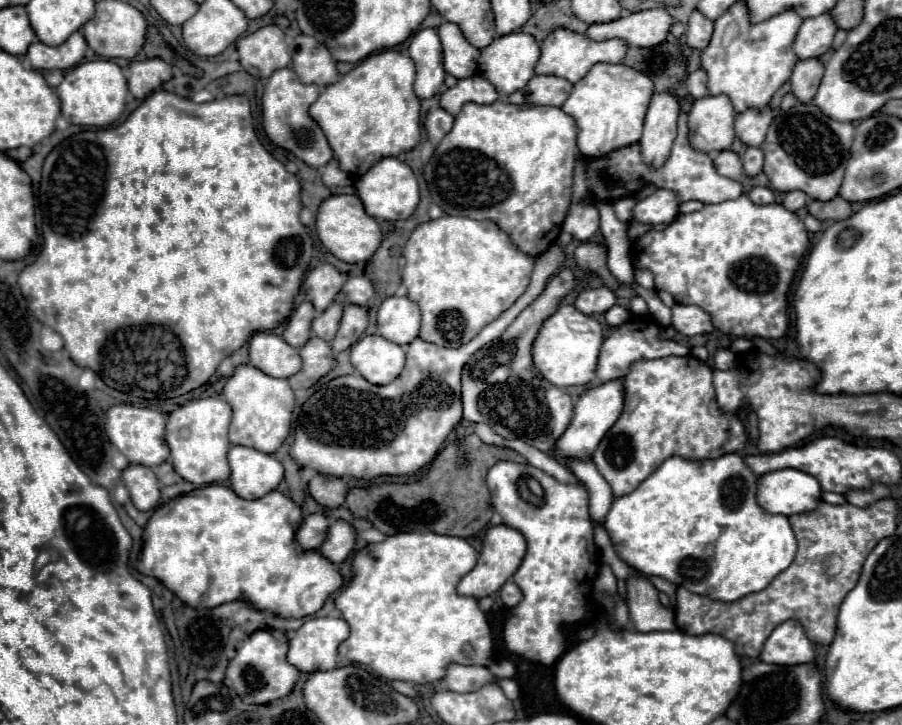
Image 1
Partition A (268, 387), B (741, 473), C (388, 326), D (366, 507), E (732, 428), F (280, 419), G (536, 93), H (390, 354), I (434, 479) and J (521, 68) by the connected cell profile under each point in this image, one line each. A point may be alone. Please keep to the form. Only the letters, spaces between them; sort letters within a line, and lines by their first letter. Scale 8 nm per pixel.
A F
B
C
D I
E
G
H
J

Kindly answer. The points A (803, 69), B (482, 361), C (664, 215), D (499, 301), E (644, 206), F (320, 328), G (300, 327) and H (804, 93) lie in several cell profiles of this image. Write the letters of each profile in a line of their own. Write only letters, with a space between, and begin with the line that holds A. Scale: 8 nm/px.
A H
B
C E
D
F
G

